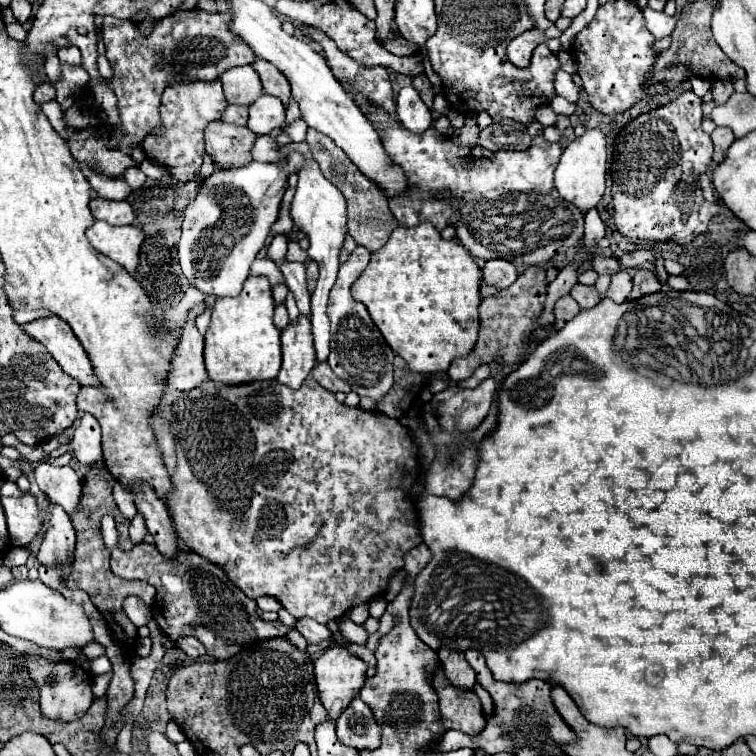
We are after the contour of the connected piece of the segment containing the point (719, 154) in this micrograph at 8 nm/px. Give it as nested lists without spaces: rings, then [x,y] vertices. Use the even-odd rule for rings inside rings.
[[[716,127],[714,131],[712,131],[712,143],[714,143],[714,163],[716,165],[720,165],[722,161],[724,161],[724,157],[726,157],[726,151],[728,151],[728,147],[734,143],[734,133],[728,129],[728,127]]]

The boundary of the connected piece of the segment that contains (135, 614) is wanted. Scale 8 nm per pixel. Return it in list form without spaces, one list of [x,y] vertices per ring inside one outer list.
[[[126,597],[122,609],[124,609],[124,613],[128,615],[128,619],[130,619],[136,627],[146,625],[146,621],[150,619],[150,607],[148,607],[142,599],[138,599],[138,597]]]

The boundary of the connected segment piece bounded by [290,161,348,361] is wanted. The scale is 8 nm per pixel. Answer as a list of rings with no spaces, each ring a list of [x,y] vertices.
[[[306,161],[306,165],[298,171],[298,185],[290,205],[290,219],[310,241],[308,257],[312,257],[320,265],[320,277],[312,293],[312,333],[314,333],[316,359],[326,361],[330,351],[330,319],[326,315],[326,305],[328,305],[328,293],[338,275],[338,267],[340,267],[338,253],[342,249],[342,241],[348,229],[346,229],[346,201],[342,193],[322,175],[316,161]]]

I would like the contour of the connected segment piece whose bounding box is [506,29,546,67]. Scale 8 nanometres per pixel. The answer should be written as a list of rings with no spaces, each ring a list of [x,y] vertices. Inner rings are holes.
[[[524,31],[524,33],[520,33],[516,39],[512,39],[510,41],[510,45],[508,45],[508,51],[506,51],[506,55],[508,55],[508,61],[512,63],[512,65],[516,65],[516,67],[526,67],[526,65],[530,65],[530,57],[532,57],[532,51],[534,51],[534,47],[536,45],[540,45],[540,43],[544,43],[546,41],[546,37],[540,33],[540,31]]]

